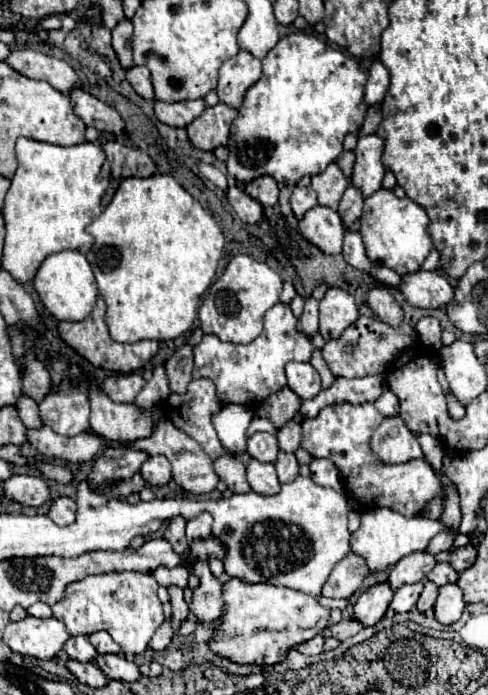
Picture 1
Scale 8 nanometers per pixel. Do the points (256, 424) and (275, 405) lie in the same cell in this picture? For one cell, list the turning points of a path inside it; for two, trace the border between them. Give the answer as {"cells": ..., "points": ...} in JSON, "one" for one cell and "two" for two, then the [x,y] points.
{"cells":"two","points":[[258,417],[270,419],[279,428]]}

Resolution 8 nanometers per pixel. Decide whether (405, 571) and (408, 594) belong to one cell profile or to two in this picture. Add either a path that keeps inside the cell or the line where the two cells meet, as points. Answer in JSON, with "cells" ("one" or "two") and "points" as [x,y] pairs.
{"cells":"two","points":[[395,590],[400,589],[401,587],[403,587],[403,585],[418,583],[419,581],[425,582]]}

